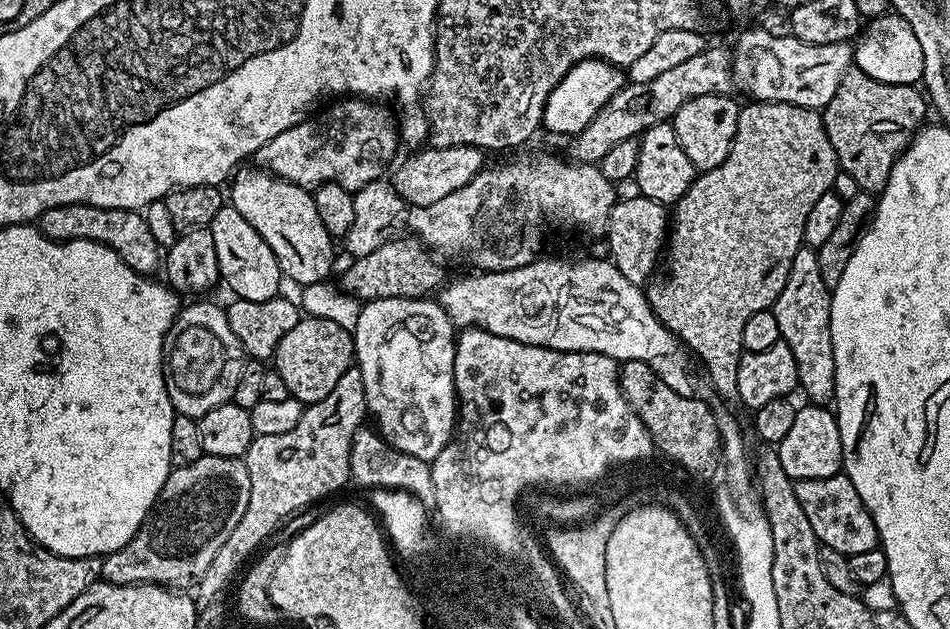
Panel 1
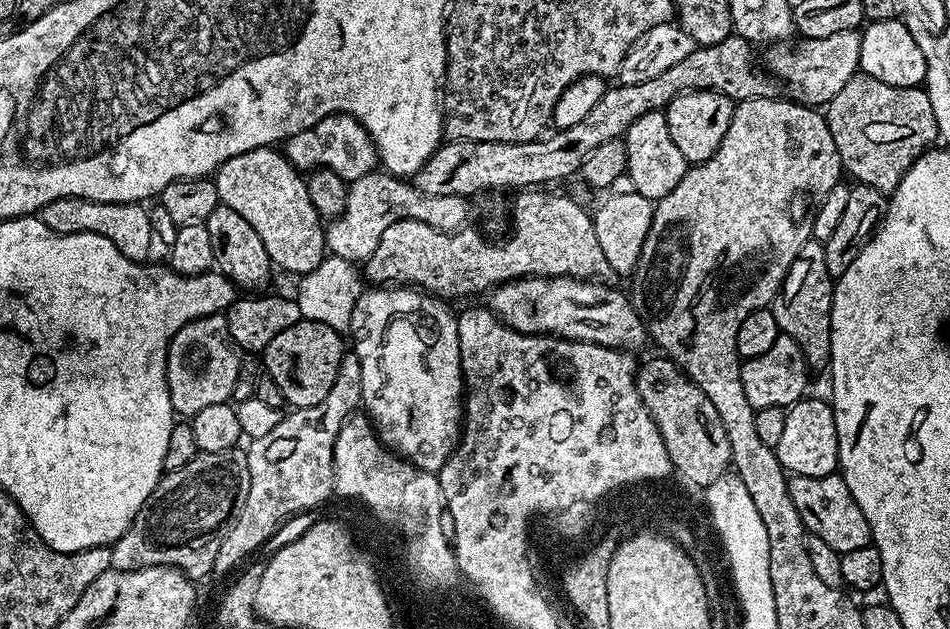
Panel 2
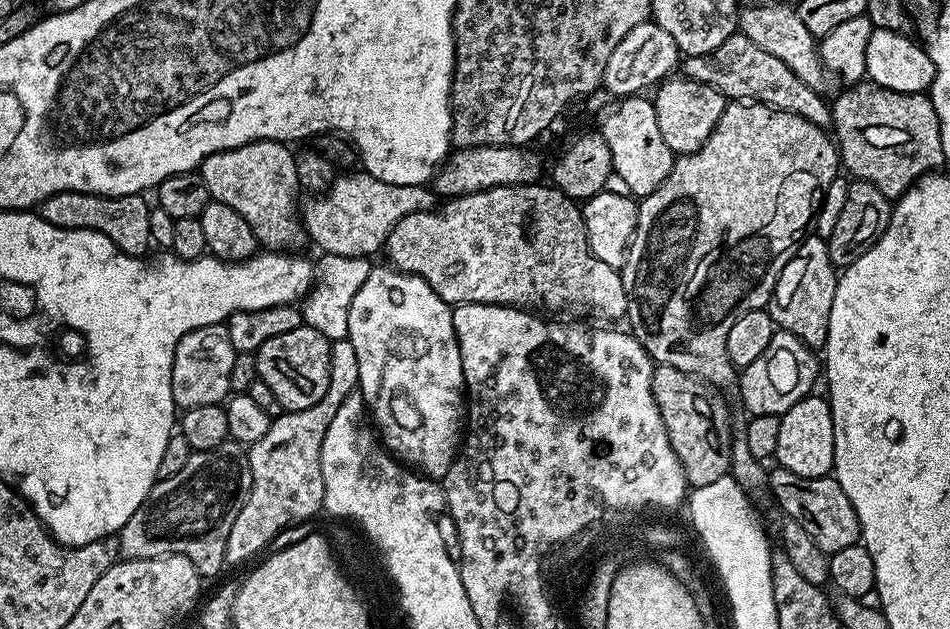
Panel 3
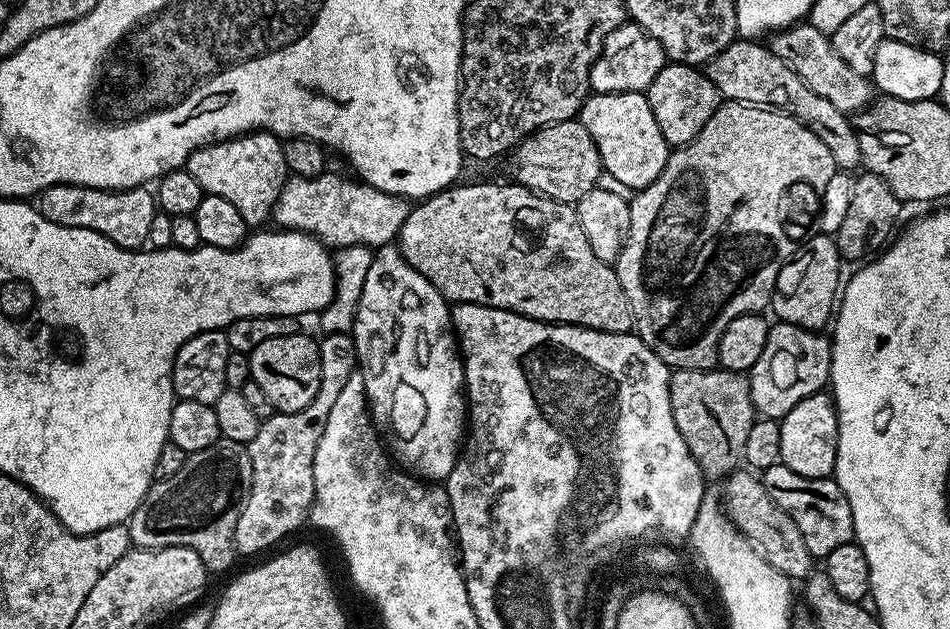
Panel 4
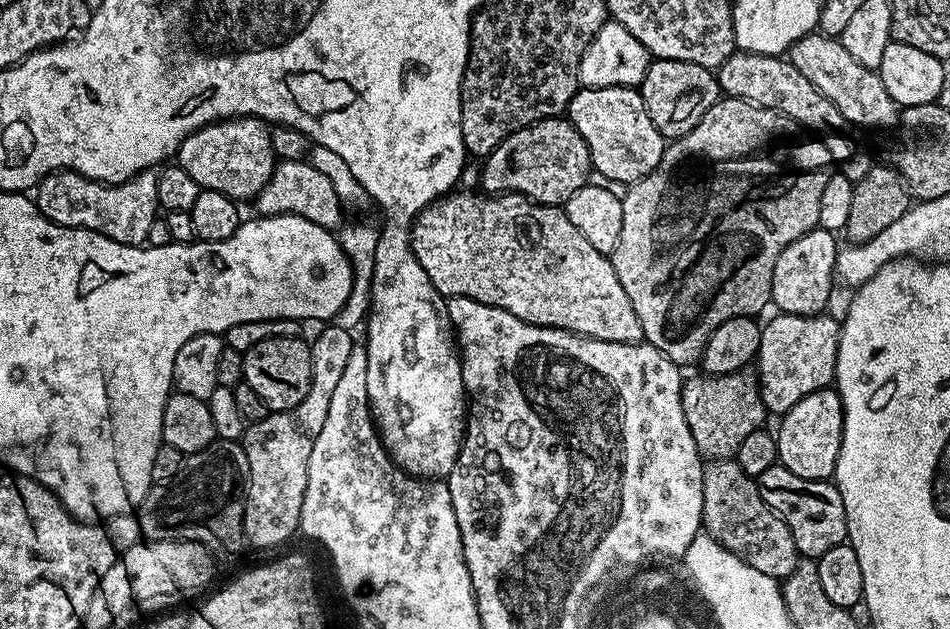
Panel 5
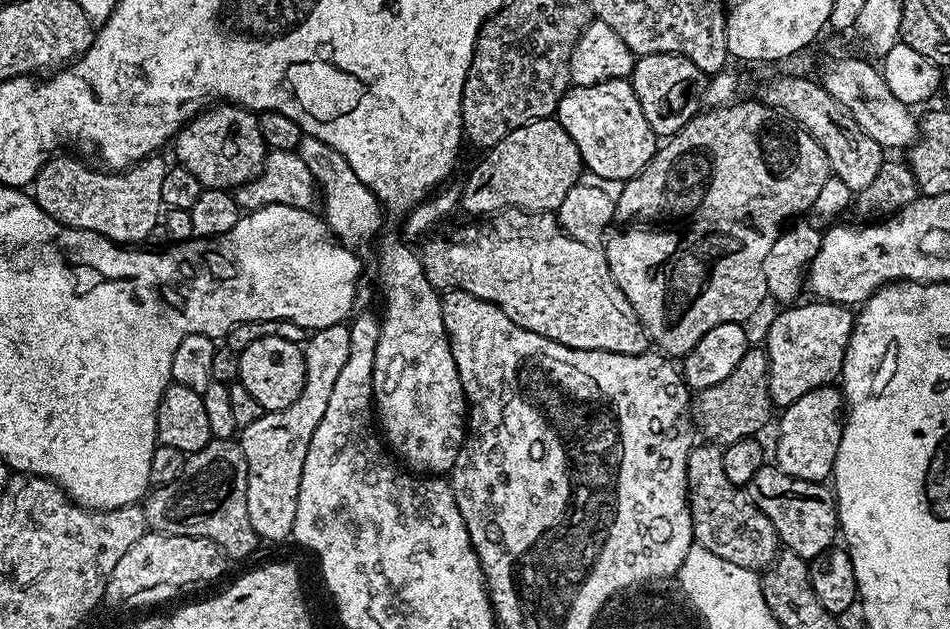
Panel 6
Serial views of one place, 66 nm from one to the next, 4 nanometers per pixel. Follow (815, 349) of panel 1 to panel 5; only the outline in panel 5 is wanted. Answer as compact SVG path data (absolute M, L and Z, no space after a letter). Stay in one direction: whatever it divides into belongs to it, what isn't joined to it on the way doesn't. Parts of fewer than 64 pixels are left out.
M821 228L808 231L795 239L778 256L771 276L771 303L777 304L781 313L790 316L818 316L825 311L832 296L832 280L836 273L839 245L835 233Z

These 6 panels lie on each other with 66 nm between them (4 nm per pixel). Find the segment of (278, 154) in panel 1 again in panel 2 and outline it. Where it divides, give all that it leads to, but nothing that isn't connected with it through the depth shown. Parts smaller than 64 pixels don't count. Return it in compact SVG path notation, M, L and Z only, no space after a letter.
M337 114L322 118L314 122L314 126L283 141L282 151L293 167L299 168L301 173L309 174L317 168L325 168L347 182L362 178L378 168L376 144L372 141L371 134L353 116Z

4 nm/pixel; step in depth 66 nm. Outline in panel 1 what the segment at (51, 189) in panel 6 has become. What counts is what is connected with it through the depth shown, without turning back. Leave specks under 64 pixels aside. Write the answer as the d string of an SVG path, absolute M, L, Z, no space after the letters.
M89 204L54 206L41 214L38 227L40 233L51 240L93 240L110 246L110 250L114 250L118 258L122 258L122 262L126 262L126 266L135 272L152 274L162 264L162 256L154 242L154 234L150 234L150 226L146 226L139 211L131 208L99 208Z

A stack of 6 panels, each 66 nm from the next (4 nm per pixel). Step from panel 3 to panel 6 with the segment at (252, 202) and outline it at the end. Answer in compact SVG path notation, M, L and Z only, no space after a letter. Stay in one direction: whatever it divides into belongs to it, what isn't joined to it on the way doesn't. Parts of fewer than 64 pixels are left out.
M227 102L209 106L192 117L176 133L175 144L179 167L190 170L204 188L225 190L235 190L254 179L270 151L262 138L259 115Z

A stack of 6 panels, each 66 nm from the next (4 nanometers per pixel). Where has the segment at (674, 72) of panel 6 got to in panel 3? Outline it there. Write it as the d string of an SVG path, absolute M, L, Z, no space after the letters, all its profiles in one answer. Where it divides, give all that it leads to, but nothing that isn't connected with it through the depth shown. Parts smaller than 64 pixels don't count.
M676 74L665 79L655 92L654 103L658 114L658 130L662 130L662 139L666 142L666 146L670 146L670 150L676 156L696 152L718 126L718 120L724 113L726 97L714 86L687 80L683 74Z

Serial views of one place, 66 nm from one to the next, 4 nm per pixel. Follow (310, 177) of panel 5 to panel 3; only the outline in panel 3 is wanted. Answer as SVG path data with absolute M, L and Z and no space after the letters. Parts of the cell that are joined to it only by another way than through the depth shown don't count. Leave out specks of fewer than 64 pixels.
M357 170L349 176L337 175L328 191L313 195L302 204L302 219L307 239L312 240L329 256L363 256L371 257L371 252L379 253L384 247L390 230L406 214L426 212L435 209L438 197L431 187L394 186L382 182L368 172Z

